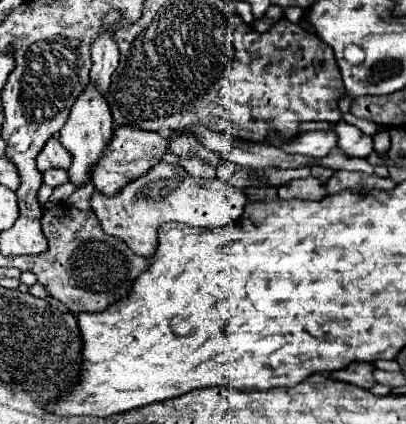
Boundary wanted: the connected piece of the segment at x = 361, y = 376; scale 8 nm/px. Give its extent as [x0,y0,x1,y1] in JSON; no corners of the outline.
[332,363,376,389]

